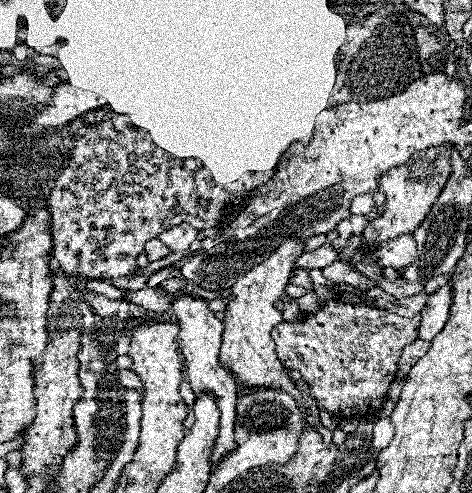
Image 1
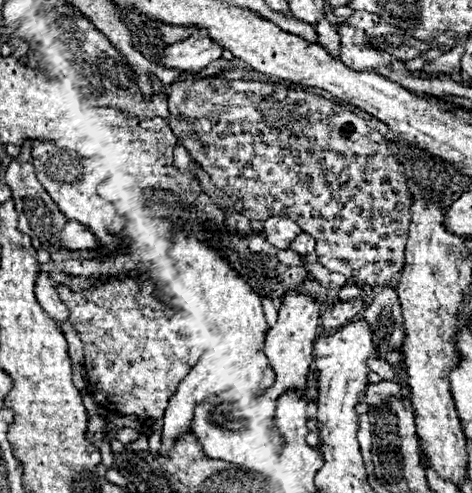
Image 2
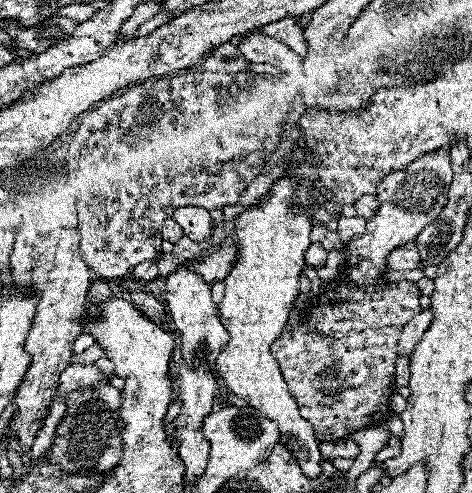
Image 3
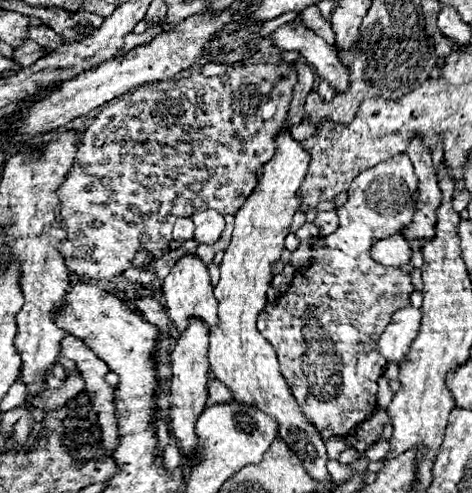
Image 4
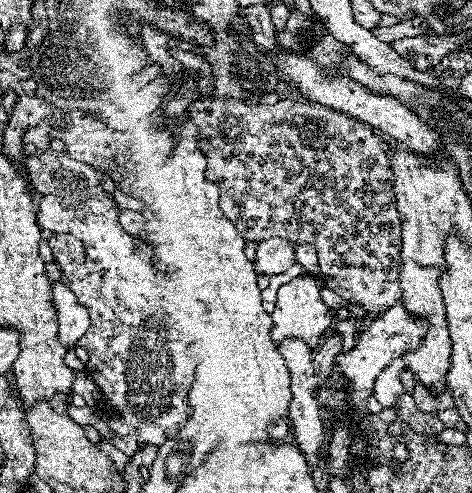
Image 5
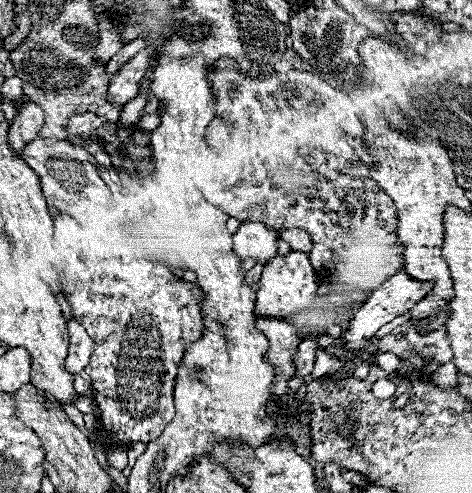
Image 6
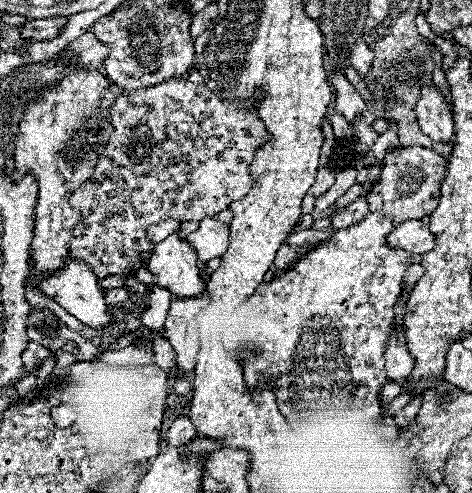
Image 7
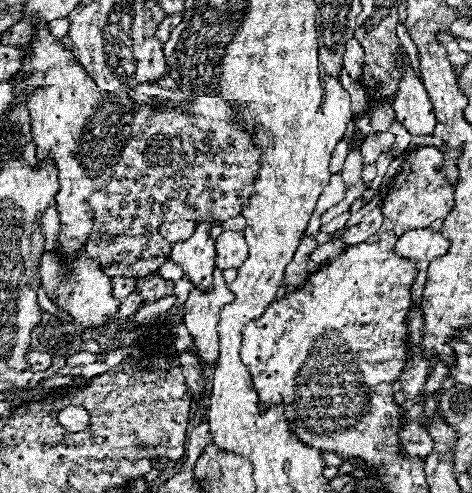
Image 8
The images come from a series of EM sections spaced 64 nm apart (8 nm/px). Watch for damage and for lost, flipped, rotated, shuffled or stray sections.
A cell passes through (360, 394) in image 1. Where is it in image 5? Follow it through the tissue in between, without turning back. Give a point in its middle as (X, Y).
(148, 337)

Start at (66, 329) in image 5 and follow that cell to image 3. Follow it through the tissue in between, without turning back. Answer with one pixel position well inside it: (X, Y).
(418, 326)

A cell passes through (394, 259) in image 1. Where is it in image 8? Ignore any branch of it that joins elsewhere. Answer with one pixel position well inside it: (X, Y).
(420, 245)

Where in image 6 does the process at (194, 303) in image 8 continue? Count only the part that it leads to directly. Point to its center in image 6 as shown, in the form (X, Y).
(282, 340)

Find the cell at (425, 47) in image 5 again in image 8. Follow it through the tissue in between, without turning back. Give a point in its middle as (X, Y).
(21, 33)

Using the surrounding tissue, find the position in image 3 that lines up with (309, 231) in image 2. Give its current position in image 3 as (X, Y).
(164, 219)

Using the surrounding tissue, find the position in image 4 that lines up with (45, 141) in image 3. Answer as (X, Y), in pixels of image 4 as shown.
(58, 127)

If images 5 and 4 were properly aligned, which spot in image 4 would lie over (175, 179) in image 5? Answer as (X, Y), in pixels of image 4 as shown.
(292, 155)

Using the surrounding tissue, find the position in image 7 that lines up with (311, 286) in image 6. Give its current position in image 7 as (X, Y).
(153, 275)

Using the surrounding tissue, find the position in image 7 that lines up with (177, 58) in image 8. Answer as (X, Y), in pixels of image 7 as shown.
(206, 59)

